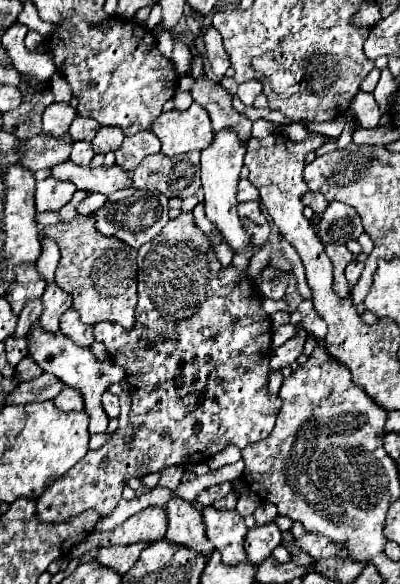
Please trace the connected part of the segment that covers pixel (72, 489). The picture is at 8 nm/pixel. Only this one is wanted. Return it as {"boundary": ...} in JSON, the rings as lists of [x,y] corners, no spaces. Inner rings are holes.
{"boundary":[[[180,214],[170,220],[154,242],[138,248],[136,312],[138,316],[132,330],[110,322],[94,326],[94,338],[106,346],[110,360],[126,370],[132,396],[132,442],[122,442],[122,434],[116,432],[101,448],[89,449],[80,464],[54,480],[50,490],[38,500],[38,520],[64,522],[86,510],[96,510],[100,516],[106,516],[122,498],[126,478],[142,478],[170,466],[206,462],[228,444],[246,448],[248,444],[264,440],[274,428],[282,400],[270,396],[266,388],[272,356],[270,316],[262,308],[260,292],[248,278],[248,270],[222,266],[208,236],[194,224],[192,214]],[[164,332],[168,332],[168,338],[156,340],[156,336]]]}

